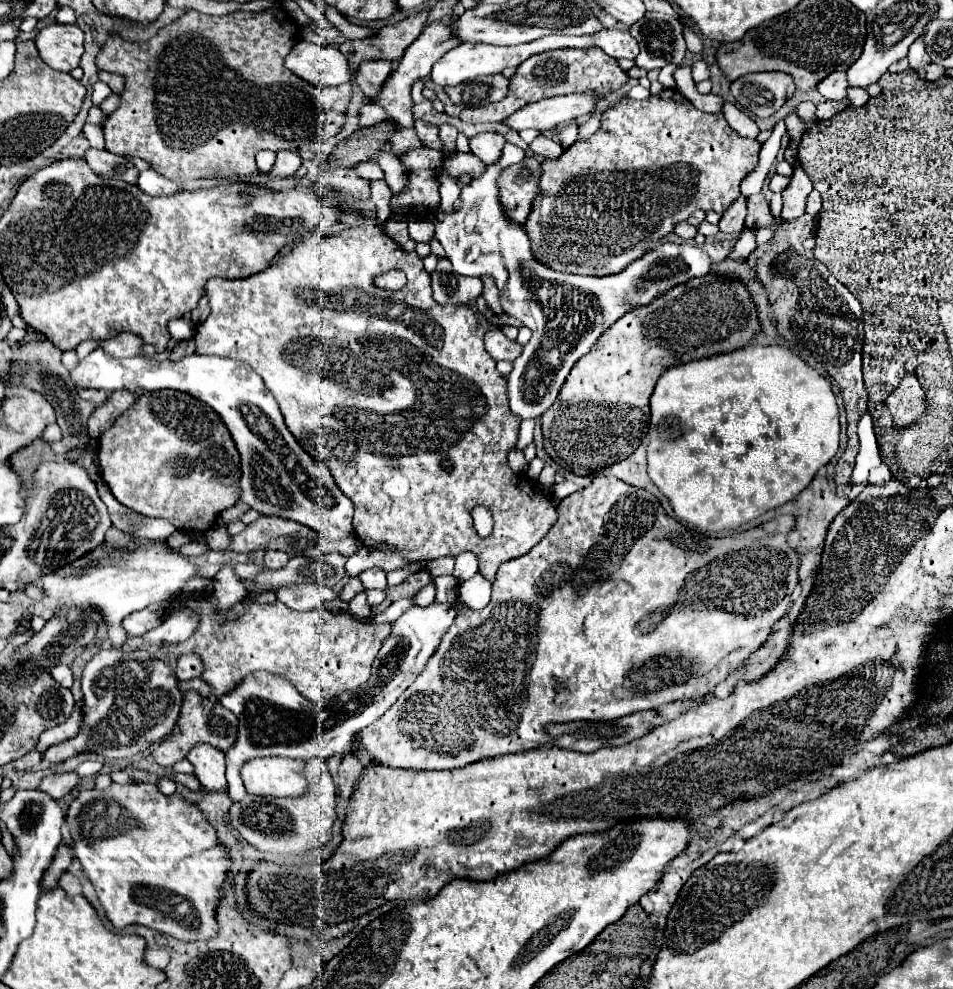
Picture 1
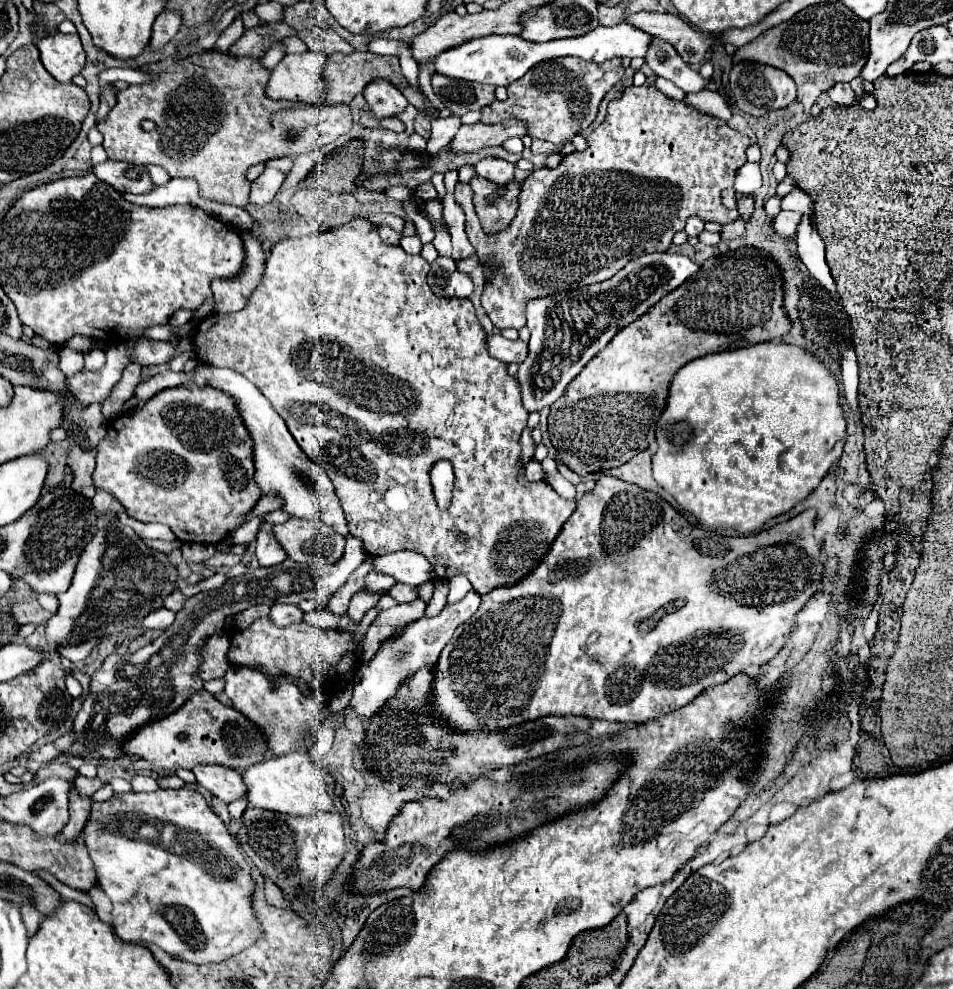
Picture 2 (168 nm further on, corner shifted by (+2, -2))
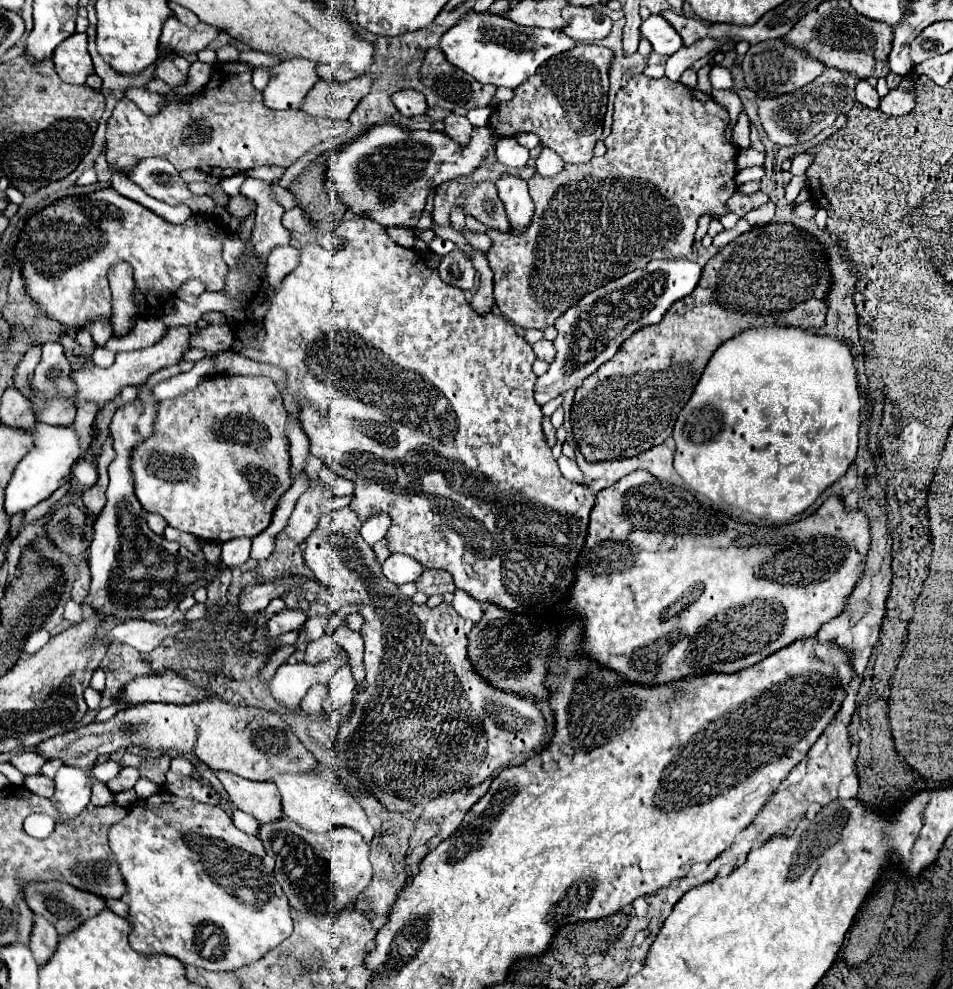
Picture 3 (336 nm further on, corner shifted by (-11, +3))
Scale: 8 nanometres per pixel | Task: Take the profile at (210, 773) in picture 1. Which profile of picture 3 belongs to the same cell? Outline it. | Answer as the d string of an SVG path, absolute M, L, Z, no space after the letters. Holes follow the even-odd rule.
M218 771L216 777L222 781L236 809L252 815L260 823L272 823L284 817L280 809L280 793L272 781L246 781L228 771Z

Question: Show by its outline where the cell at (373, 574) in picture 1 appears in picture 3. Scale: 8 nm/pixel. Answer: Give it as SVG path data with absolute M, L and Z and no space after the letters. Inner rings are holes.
M392 553L384 565L384 575L388 581L396 583L396 585L402 585L402 583L410 583L410 581L416 581L422 573L424 573L424 567L414 561L412 557L404 557L404 555L396 555Z

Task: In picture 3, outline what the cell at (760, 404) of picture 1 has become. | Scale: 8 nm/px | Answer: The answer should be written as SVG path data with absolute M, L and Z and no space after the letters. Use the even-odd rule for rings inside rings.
M780 325L780 327L772 327L772 329L748 329L748 333L740 333L740 337L732 337L732 341L726 341L724 345L720 345L720 349L716 349L716 353L712 355L708 367L704 369L704 373L696 385L690 401L680 411L680 417L676 419L674 433L672 433L672 437L676 441L674 467L690 489L708 497L712 503L726 503L730 507L742 509L742 511L750 513L752 517L760 519L758 522L750 524L788 523L790 519L794 519L802 511L806 511L820 497L820 493L826 487L830 487L834 481L838 481L848 471L852 461L856 459L860 409L862 409L862 405L860 405L860 395L858 395L856 367L854 367L852 353L844 343L830 339L830 337L822 337L822 335L810 335L806 329L796 329L794 325Z

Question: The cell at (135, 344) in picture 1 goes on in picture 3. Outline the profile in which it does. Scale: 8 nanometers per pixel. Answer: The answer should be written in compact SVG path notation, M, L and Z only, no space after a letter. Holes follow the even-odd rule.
M228 323L208 325L196 337L190 339L190 345L192 347L202 347L206 353L220 353L220 351L230 349L234 337L236 337L236 333L234 333L232 325L228 325Z

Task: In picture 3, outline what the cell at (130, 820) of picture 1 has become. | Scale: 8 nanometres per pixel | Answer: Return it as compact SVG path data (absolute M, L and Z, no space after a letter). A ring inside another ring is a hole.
M156 793L148 799L140 799L130 807L130 813L126 819L122 819L120 823L110 827L108 833L108 841L110 841L110 849L120 865L120 871L124 875L128 893L124 897L124 901L130 907L130 917L128 921L132 923L132 933L130 933L130 945L134 951L142 953L142 955L170 955L180 959L186 965L194 965L198 969L206 969L206 971L234 971L240 969L244 965L250 965L254 961L258 961L260 957L264 957L270 949L274 949L276 945L280 945L284 939L290 937L292 933L292 919L290 919L290 907L288 907L288 899L284 897L282 887L278 885L278 881L274 879L274 861L272 857L266 855L264 845L258 837L250 837L246 833L242 833L240 829L234 827L232 819L226 815L226 811L222 807L212 807L212 805L204 805L204 803L196 803L192 799L180 799L172 793Z

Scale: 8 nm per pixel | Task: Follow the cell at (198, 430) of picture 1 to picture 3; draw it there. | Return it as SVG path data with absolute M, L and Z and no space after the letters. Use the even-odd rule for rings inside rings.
M214 375L208 377L198 389L178 399L162 401L156 419L156 433L140 443L132 455L138 501L146 511L160 513L170 527L186 531L202 541L224 543L234 537L256 537L270 525L280 497L292 485L288 439L284 439L286 421L288 413L284 409L282 393L268 377ZM258 439L262 459L254 465L254 459L250 459L254 455L244 455L240 449L242 445L254 445Z

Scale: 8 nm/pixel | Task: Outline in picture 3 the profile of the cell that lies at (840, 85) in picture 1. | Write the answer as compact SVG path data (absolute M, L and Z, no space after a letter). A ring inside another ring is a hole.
M862 79L862 81L858 81L858 85L856 85L856 101L860 101L862 105L866 105L866 107L870 107L870 109L878 109L880 97L878 97L876 89L870 87L870 85Z

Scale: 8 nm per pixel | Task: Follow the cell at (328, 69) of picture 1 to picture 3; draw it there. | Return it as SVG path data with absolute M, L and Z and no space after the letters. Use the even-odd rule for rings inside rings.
M306 59L282 61L274 67L268 67L270 81L262 91L264 105L268 109L298 109L306 93L320 79L316 75L316 63Z

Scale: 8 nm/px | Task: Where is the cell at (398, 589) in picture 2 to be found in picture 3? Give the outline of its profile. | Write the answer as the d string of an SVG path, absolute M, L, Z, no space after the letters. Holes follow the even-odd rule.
M426 569L416 581L416 587L420 593L426 593L426 595L444 595L448 591L454 591L454 581L452 581L452 575L446 571Z

